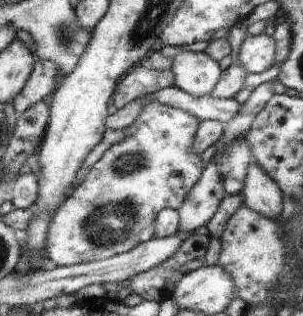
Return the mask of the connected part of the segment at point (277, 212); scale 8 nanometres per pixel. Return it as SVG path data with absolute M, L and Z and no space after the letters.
M257 164L250 166L242 195L247 206L269 219L279 219L283 214L283 195L275 183Z

